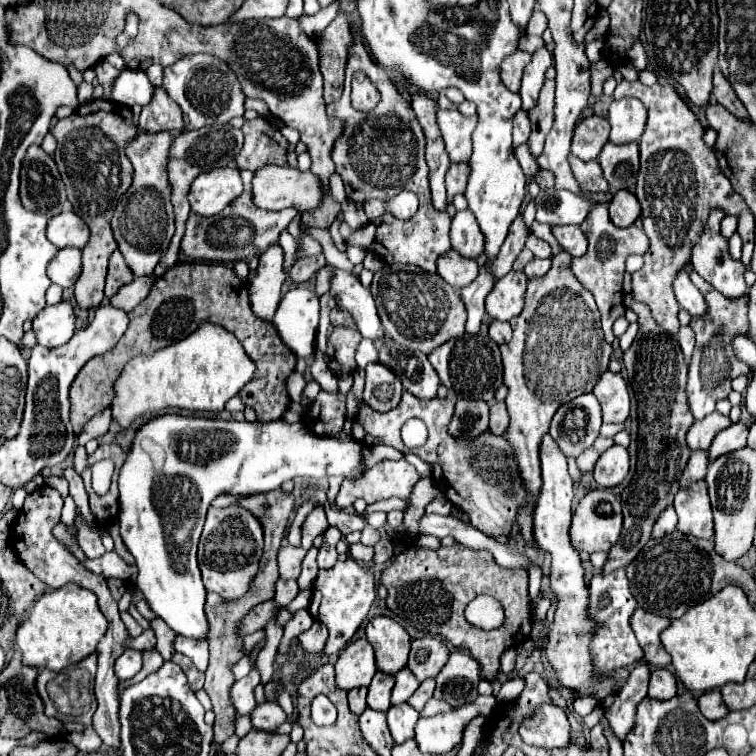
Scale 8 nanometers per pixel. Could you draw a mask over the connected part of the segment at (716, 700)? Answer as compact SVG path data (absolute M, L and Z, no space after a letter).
M711 691L711 693L703 693L699 699L697 699L697 705L701 709L701 713L715 721L715 719L721 719L727 715L727 707L723 705L723 699L721 699L721 693L719 691Z

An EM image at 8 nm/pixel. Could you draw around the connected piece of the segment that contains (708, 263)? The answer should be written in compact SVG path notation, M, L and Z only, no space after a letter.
M711 209L709 213L709 219L707 223L703 225L703 233L697 241L697 245L693 245L691 249L691 259L689 259L689 265L693 265L693 269L705 279L709 281L717 291L721 291L725 297L741 297L747 293L747 285L745 285L745 279L743 279L743 273L745 273L745 265L737 259L733 259L729 255L729 239L721 235L721 221L723 221L723 209Z

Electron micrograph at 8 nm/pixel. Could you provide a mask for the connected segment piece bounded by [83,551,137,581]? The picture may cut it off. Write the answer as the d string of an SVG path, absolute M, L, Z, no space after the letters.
M115 551L111 553L105 553L103 557L99 559L93 559L93 561L83 561L83 567L91 573L97 573L97 575L103 575L103 577L119 577L123 581L135 581L133 579L133 565L127 565Z

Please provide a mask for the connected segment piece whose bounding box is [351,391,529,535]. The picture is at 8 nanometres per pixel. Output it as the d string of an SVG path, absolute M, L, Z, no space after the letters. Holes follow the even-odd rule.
M403 393L403 399L399 407L387 411L387 413L377 413L369 405L363 405L361 411L357 413L353 421L351 435L355 441L371 447L377 443L391 445L403 453L415 453L423 461L431 465L433 481L437 487L447 495L447 499L457 505L461 511L469 513L471 525L475 525L483 533L499 533L507 535L511 531L511 525L517 519L517 509L519 505L527 503L527 491L523 489L523 481L519 477L519 467L515 463L515 457L511 453L511 445L505 437L491 435L489 431L475 441L457 441L449 437L447 425L451 421L455 403L451 399L431 399L423 401L417 399L411 393ZM419 417L425 421L429 429L429 439L423 447L417 449L407 449L401 441L401 427L407 419Z

